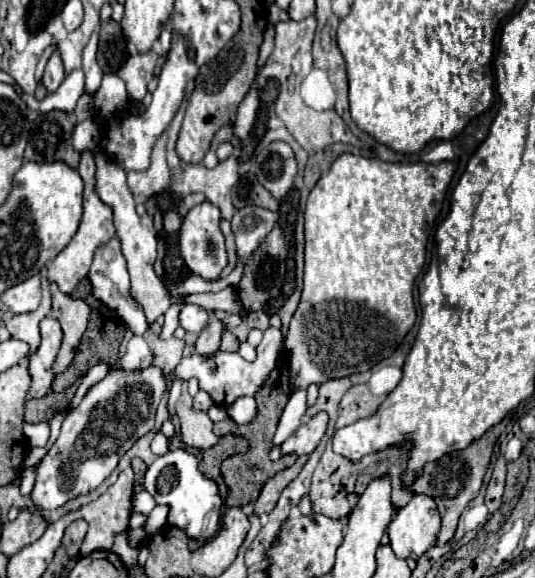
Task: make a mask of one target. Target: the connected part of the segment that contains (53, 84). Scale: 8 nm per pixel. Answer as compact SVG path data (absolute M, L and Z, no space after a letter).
M55 50L53 56L49 58L47 62L47 68L45 68L45 74L43 74L43 86L47 88L47 94L53 94L61 82L65 80L65 72L63 72L63 60L59 56L59 52Z

